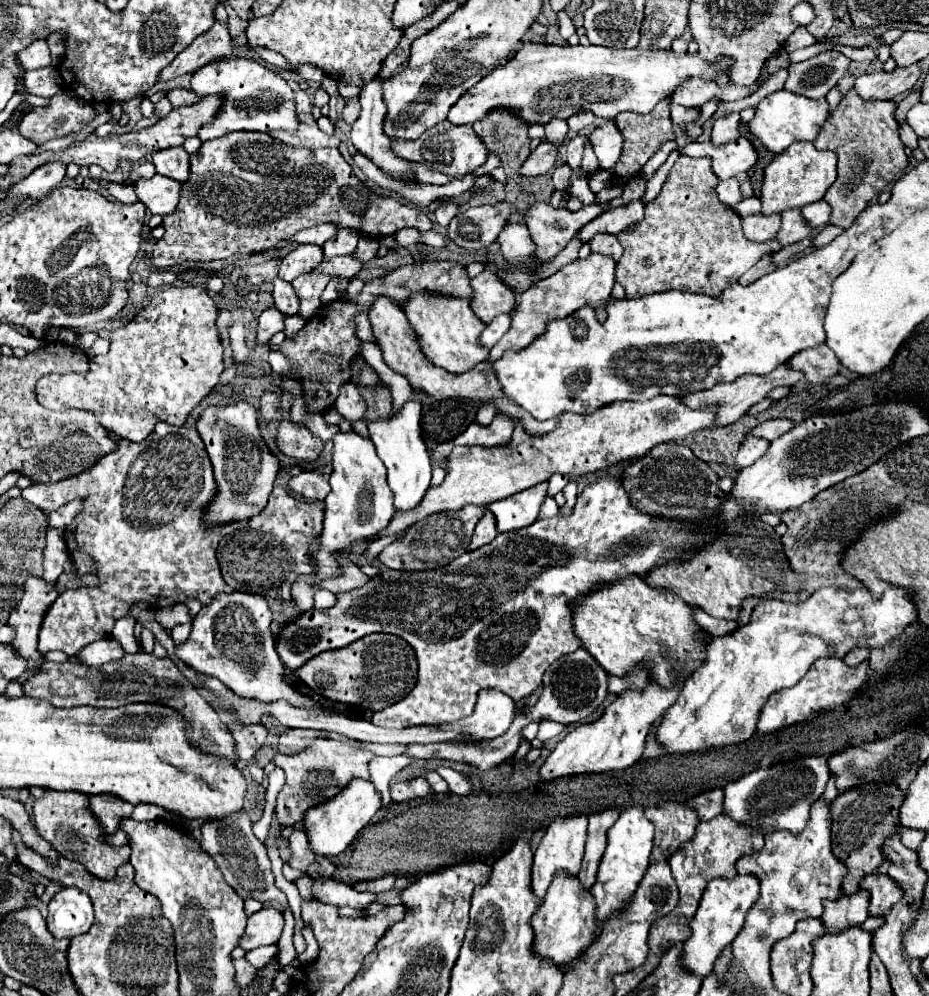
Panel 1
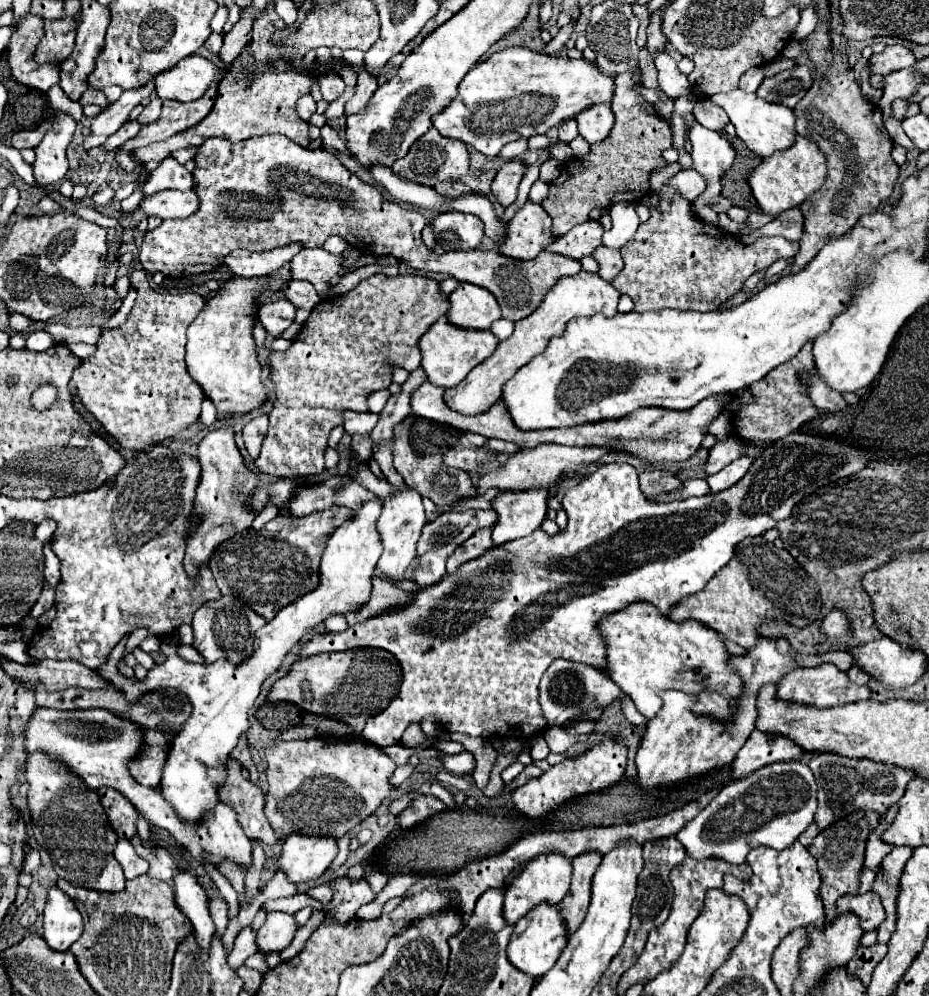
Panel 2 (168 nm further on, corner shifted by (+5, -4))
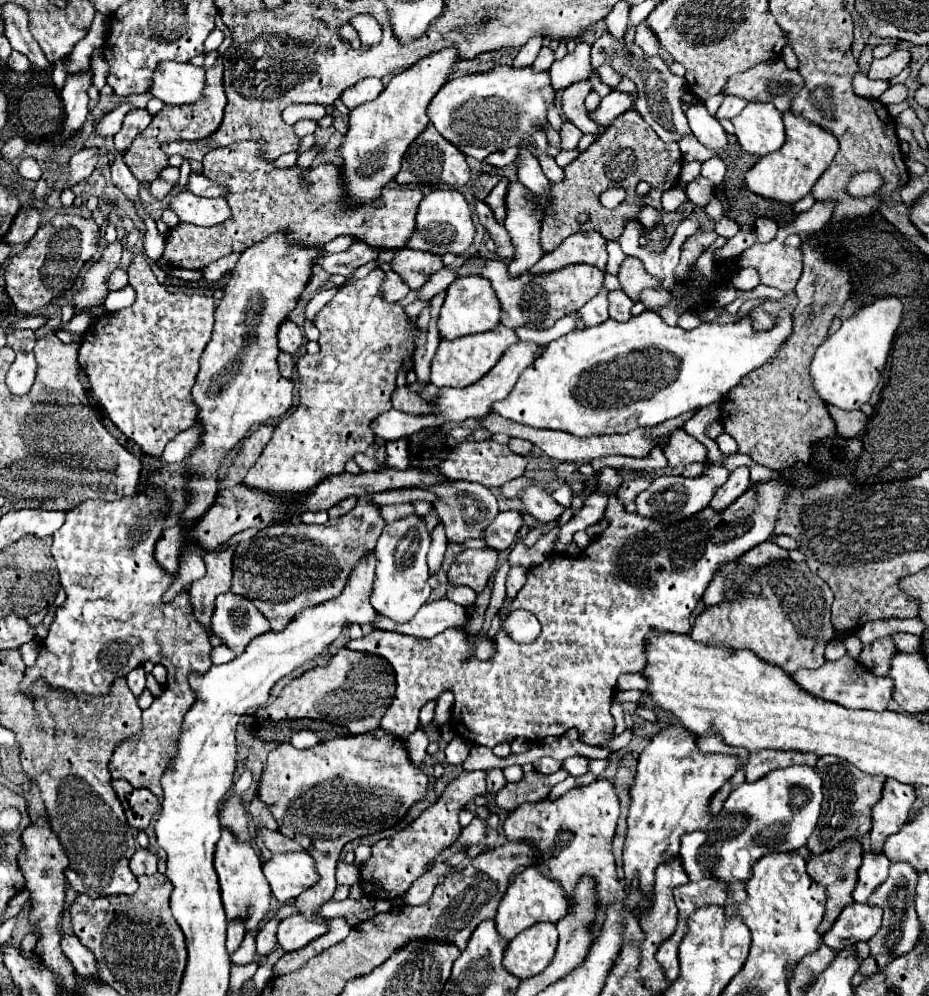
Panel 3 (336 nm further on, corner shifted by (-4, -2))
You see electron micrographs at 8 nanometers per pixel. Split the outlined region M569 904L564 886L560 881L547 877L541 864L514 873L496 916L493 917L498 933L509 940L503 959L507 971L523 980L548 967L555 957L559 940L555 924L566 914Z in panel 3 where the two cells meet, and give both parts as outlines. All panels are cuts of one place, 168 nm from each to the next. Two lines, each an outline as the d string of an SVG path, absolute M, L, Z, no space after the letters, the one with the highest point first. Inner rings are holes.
M534 864L514 873L510 886L498 906L496 916L493 917L496 921L496 930L501 937L507 940L514 939L518 933L524 932L535 923L552 922L556 924L566 914L569 904L566 891L560 881L547 877L545 868L541 864Z
M552 922L535 923L509 940L503 965L521 980L546 969L556 954L559 934Z

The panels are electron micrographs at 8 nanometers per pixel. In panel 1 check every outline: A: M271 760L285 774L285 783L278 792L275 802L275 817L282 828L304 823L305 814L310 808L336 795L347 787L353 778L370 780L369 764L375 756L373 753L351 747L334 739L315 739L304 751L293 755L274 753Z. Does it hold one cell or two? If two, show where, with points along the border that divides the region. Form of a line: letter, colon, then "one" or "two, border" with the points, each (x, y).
A: one

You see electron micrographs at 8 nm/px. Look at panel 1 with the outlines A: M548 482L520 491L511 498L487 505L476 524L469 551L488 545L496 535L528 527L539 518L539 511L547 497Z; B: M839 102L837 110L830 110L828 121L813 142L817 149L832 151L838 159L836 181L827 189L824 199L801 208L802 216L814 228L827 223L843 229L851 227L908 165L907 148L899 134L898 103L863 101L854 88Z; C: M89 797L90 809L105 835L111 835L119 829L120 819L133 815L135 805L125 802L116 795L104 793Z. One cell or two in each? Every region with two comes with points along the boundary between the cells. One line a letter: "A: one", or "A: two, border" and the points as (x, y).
A: two, border (486, 508), (495, 518), (495, 527), (499, 533)
B: two, border (824, 198), (831, 207), (829, 222)
C: one

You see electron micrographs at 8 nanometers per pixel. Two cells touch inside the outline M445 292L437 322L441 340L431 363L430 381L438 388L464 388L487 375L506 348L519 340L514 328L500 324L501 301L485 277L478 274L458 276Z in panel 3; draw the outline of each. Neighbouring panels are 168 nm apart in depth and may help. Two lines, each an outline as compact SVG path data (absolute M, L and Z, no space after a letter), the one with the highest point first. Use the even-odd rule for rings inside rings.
M478 274L458 276L448 285L445 292L445 299L437 322L441 339L458 339L465 335L492 331L500 324L501 301L496 296L492 284L485 277Z
M498 324L492 331L465 335L465 337L458 339L441 339L431 363L430 381L438 388L464 388L473 385L484 375L487 375L492 367L495 367L506 348L518 341L514 328L505 327L501 324Z

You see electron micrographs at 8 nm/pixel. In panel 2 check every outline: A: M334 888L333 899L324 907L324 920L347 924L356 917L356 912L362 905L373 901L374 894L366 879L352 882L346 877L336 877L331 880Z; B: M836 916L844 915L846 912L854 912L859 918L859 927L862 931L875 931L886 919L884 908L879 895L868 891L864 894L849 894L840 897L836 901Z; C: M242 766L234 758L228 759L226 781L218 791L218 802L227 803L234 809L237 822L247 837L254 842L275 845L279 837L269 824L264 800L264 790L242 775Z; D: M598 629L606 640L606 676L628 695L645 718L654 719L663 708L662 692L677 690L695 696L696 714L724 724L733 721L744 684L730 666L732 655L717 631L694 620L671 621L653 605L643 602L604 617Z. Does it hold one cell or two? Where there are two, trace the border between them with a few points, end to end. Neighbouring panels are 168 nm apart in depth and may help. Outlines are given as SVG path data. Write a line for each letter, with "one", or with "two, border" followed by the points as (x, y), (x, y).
A: one
B: one
C: one
D: one

